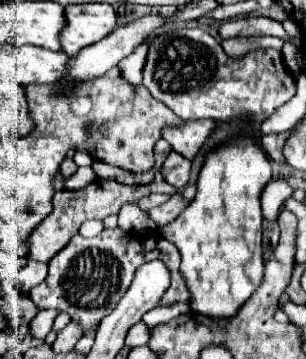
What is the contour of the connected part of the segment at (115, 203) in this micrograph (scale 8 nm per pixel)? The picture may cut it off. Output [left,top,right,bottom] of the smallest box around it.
[29,173,177,263]

